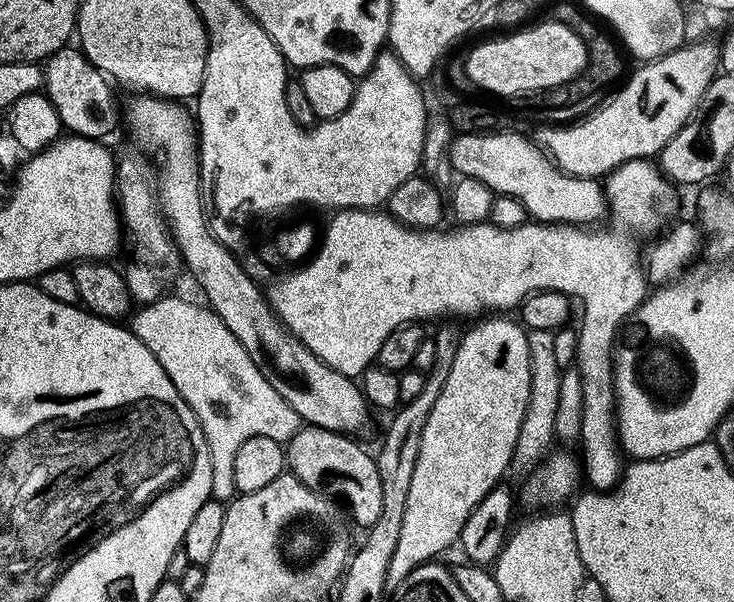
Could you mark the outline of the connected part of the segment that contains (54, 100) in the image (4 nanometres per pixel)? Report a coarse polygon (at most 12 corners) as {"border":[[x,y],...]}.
{"border":[[77,47],[53,52],[44,94],[73,135],[118,124],[111,83]]}

